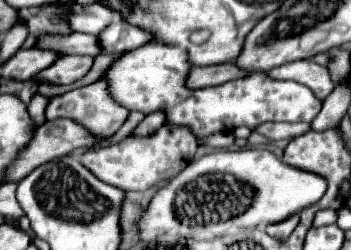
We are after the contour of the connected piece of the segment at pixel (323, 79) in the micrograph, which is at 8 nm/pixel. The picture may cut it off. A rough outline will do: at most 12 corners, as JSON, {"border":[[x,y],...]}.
{"border":[[313,60],[271,70],[275,80],[295,80],[325,100],[335,88],[329,70]]}

